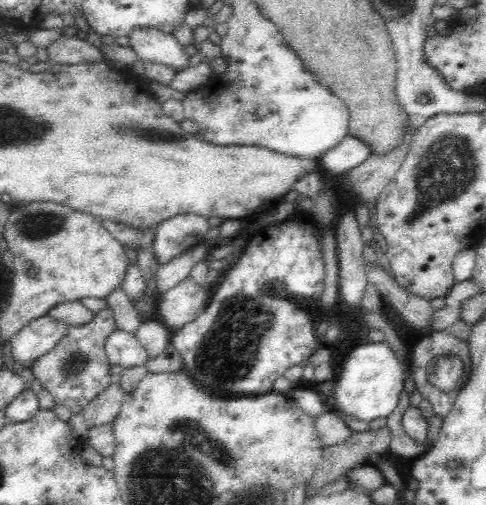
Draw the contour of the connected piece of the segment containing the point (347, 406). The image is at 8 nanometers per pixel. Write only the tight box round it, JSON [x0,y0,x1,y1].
[330,340,409,421]

